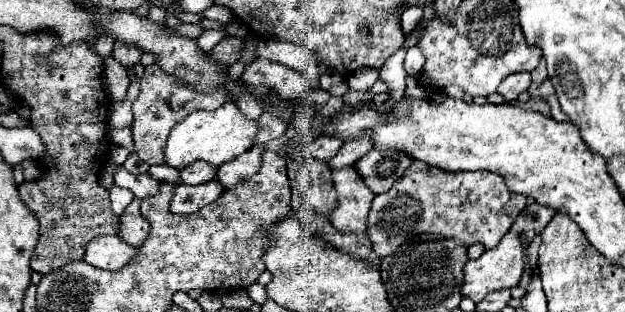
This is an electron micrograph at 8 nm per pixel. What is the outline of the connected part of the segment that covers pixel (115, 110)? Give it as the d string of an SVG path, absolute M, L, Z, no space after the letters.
M133 78L127 98L123 102L115 102L111 106L111 112L107 118L109 128L129 128L131 126L131 122L133 122L132 104L137 98L137 94L139 94L139 80Z

